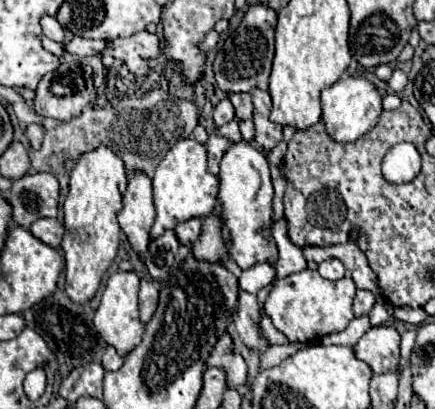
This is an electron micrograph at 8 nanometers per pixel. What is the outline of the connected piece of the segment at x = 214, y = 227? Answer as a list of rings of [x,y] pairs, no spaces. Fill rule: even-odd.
[[[214,213],[214,217],[204,219],[204,231],[198,237],[198,241],[194,243],[192,255],[196,259],[222,261],[222,257],[228,257],[226,251],[228,251],[228,241],[224,237],[222,221],[220,221],[218,213]]]

